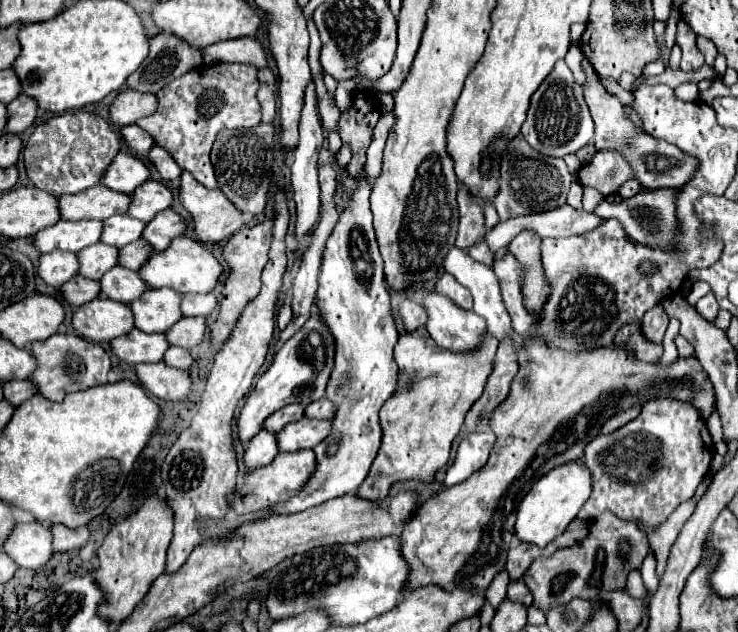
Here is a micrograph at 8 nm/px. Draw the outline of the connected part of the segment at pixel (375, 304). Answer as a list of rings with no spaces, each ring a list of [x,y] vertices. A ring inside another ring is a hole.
[[[363,170],[357,184],[357,192],[351,196],[333,234],[327,240],[317,290],[319,312],[325,324],[329,326],[331,334],[335,336],[335,368],[331,372],[325,392],[325,396],[337,406],[333,432],[329,438],[325,438],[319,446],[313,448],[313,452],[317,450],[317,466],[309,482],[301,488],[301,492],[297,492],[293,498],[285,502],[269,506],[267,510],[243,514],[235,520],[203,518],[203,540],[227,538],[245,522],[261,520],[273,514],[295,514],[319,506],[331,498],[353,494],[369,474],[371,462],[375,460],[375,454],[381,444],[379,408],[397,388],[399,368],[393,360],[393,348],[397,344],[399,334],[391,318],[383,260],[371,224],[371,186],[365,182]]]

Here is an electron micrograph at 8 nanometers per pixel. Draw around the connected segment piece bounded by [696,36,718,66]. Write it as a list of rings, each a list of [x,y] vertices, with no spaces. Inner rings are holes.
[[[697,36],[697,46],[700,52],[704,55],[705,63],[713,66],[715,58],[718,54],[716,46],[707,38]]]

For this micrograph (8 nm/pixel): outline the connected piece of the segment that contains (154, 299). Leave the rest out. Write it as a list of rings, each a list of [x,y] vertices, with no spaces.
[[[171,288],[147,290],[143,298],[135,298],[135,302],[129,304],[135,318],[135,328],[147,334],[165,332],[181,318],[179,302],[181,294]]]

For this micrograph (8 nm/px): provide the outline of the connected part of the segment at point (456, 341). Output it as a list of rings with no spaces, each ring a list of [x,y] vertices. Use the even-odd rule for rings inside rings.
[[[427,290],[421,306],[427,312],[427,332],[441,348],[465,352],[479,346],[487,326],[475,312],[455,306],[437,290]]]

